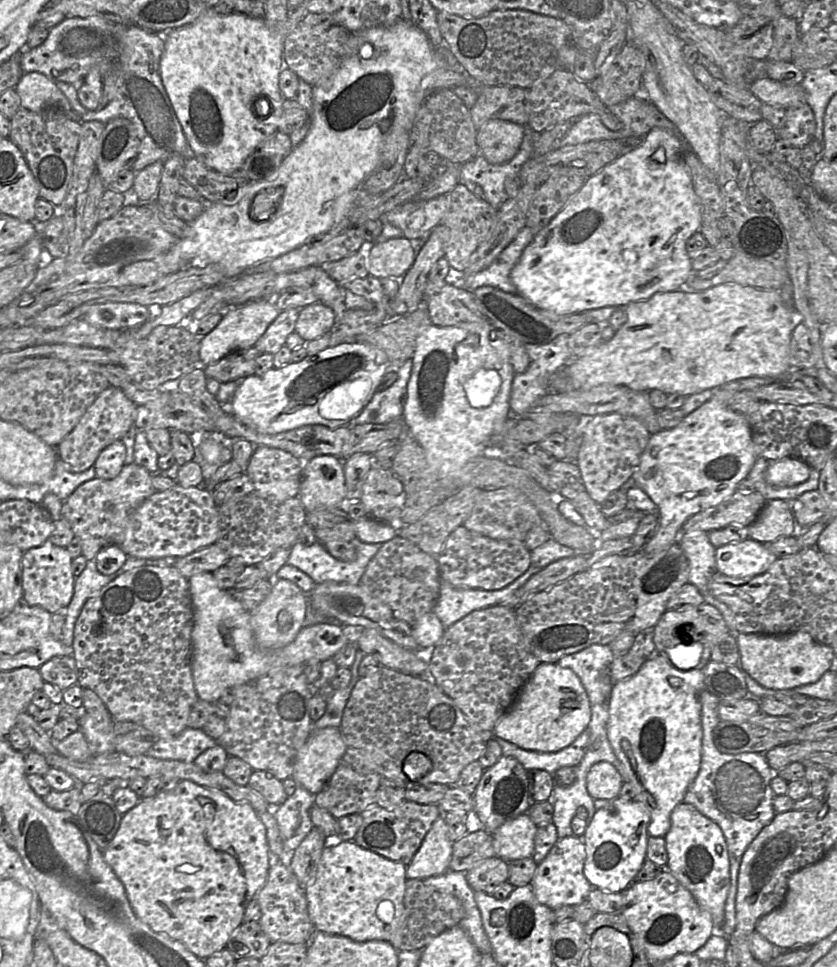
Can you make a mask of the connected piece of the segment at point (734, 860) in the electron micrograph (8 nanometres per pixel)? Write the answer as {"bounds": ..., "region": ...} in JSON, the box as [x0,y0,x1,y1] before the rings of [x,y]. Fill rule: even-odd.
{"bounds":[683,689,777,939],"region":[[[707,689],[701,692],[699,698],[703,730],[701,764],[697,776],[685,792],[683,802],[693,805],[700,813],[718,824],[726,840],[730,863],[730,888],[725,902],[724,923],[721,926],[714,925],[713,934],[728,939],[736,924],[735,901],[742,857],[750,843],[776,815],[773,808],[775,795],[771,788],[771,781],[777,775],[777,771],[769,766],[763,754],[720,752],[713,739],[714,729],[720,721],[718,715],[720,700]]]}

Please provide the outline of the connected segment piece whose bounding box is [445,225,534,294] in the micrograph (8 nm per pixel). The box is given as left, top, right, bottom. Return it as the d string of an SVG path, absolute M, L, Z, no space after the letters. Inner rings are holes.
M525 225L490 266L472 276L465 276L463 272L456 271L450 266L446 283L468 291L481 286L492 286L517 294L517 288L511 280L511 271L533 238L532 231Z

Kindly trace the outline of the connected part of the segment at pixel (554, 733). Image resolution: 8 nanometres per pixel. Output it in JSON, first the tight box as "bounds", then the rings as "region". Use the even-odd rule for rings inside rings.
{"bounds":[493,663,591,752],"region":[[[541,663],[493,730],[495,738],[537,752],[558,752],[574,742],[591,720],[590,702],[579,677],[557,663]]]}

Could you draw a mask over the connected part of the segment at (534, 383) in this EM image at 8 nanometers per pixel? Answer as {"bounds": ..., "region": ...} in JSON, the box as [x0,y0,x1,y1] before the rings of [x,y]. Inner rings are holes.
{"bounds":[510,334,575,416],"region":[[[563,334],[557,336],[555,339],[547,344],[534,345],[524,344],[524,348],[530,358],[528,368],[520,374],[515,374],[511,393],[510,393],[510,409],[515,416],[521,416],[542,396],[549,393],[548,380],[556,371],[564,368],[573,358],[575,358],[568,346],[569,335]]]}

